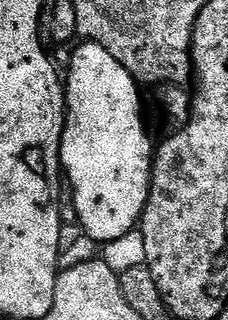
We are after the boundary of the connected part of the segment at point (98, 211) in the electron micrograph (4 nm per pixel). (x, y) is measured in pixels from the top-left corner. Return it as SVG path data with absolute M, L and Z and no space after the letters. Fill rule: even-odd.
M80 42L75 48L76 53L68 64L68 76L66 72L66 119L60 139L60 167L72 187L83 235L103 246L139 225L148 201L148 188L152 185L154 143L144 129L144 116L140 113L141 89L126 66L122 66L106 46Z

